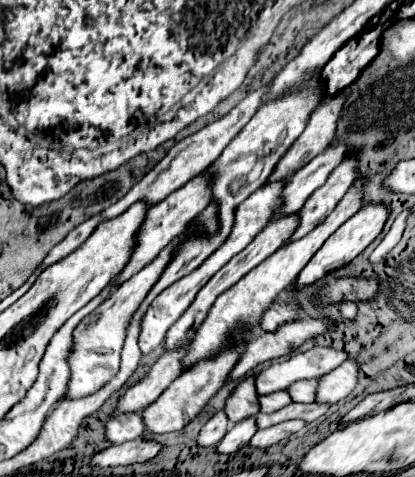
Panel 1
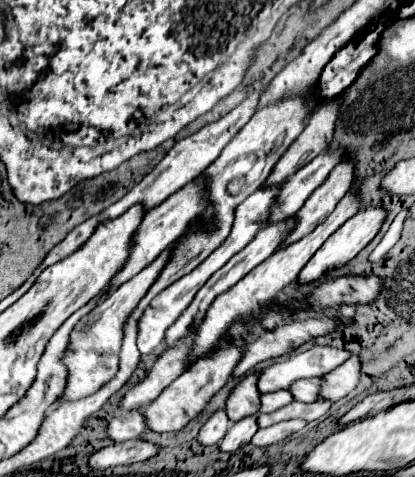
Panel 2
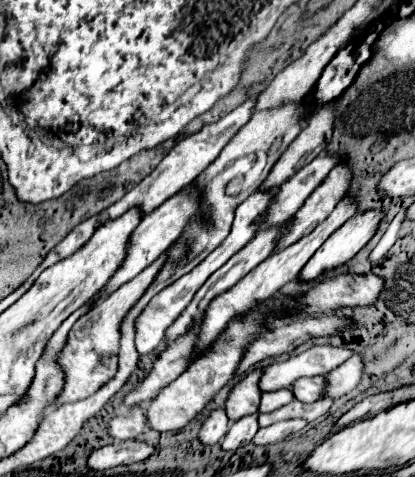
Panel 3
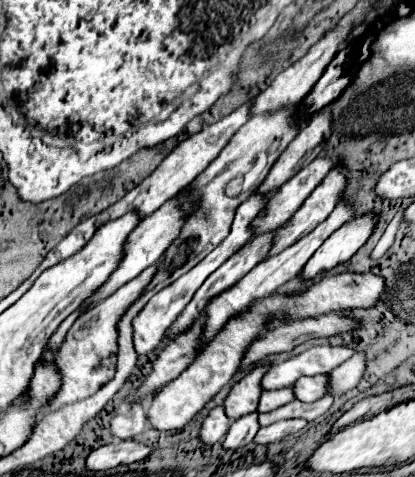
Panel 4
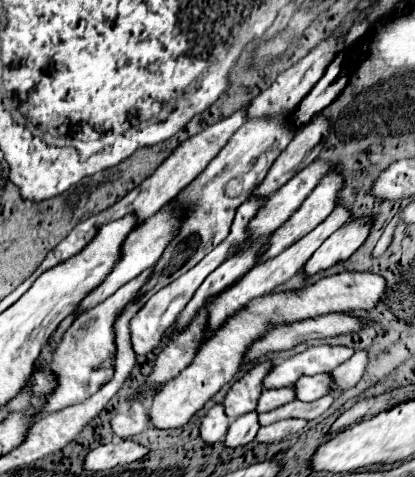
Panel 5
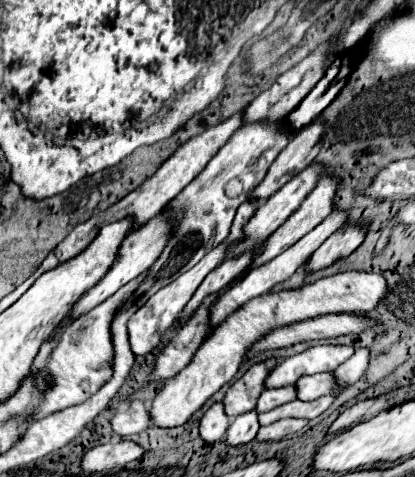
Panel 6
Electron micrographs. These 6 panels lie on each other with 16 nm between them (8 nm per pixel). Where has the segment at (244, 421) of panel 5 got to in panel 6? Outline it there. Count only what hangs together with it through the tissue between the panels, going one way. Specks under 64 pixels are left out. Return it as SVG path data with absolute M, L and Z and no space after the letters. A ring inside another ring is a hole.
M252 410L252 412L246 412L246 414L240 414L232 420L230 428L228 428L228 436L226 436L226 444L246 444L250 442L252 438L256 438L256 432L258 432L260 424L258 424L258 414Z

